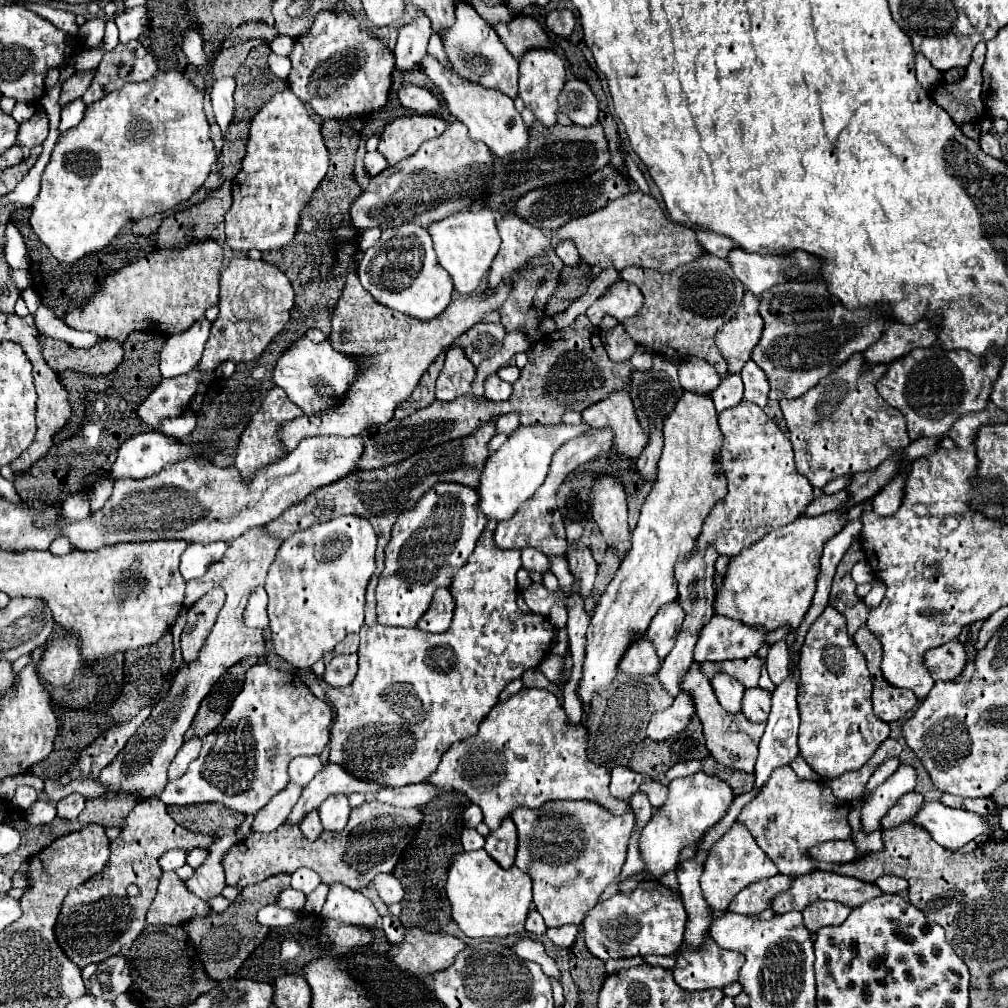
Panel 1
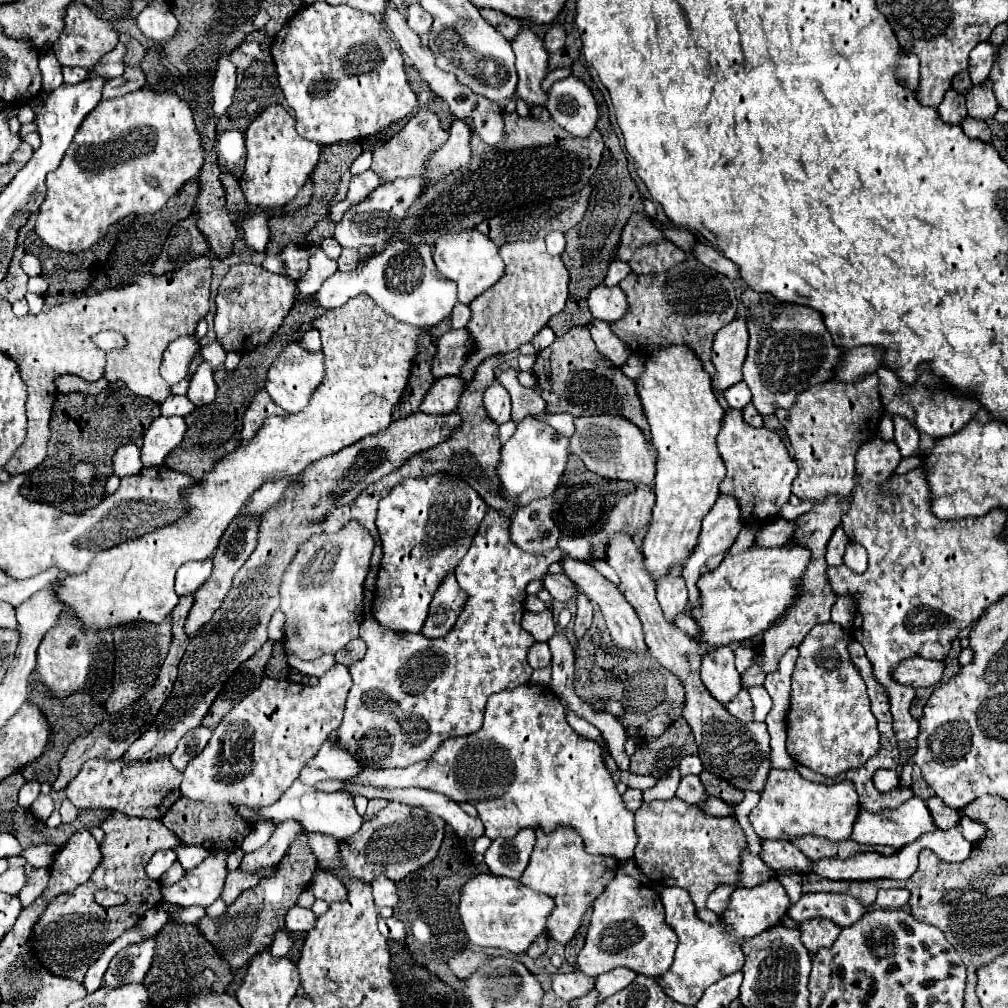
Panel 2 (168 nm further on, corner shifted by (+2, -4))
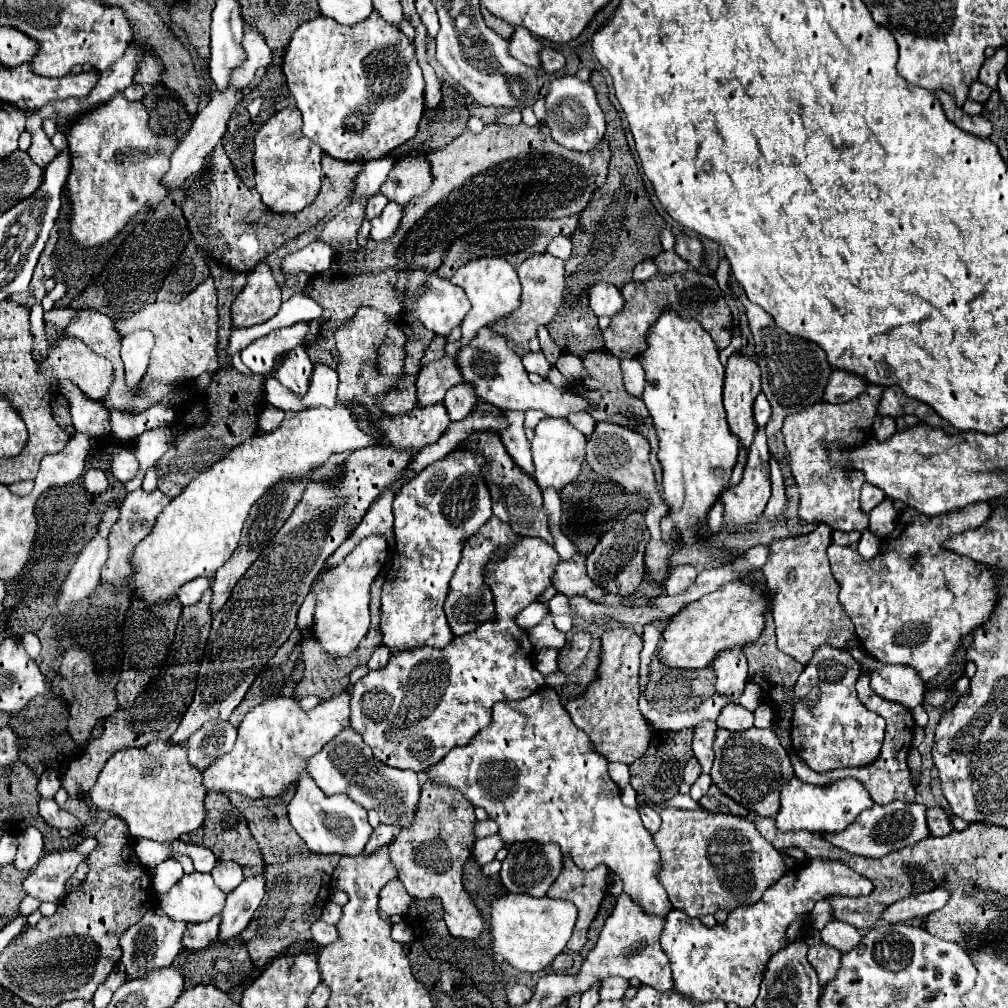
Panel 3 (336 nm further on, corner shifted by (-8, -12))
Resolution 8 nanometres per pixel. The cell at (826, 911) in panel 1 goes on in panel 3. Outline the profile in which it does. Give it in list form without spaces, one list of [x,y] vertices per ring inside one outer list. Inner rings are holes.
[[[822,942],[808,950],[808,960],[818,972],[820,986],[824,986],[826,982],[830,982],[836,976],[840,968],[840,956],[842,952],[838,952],[836,948],[828,948],[828,944],[822,944]]]

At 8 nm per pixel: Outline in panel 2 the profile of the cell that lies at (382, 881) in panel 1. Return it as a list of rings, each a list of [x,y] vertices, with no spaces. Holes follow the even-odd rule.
[[[378,876],[372,880],[372,890],[374,890],[374,902],[378,908],[396,906],[398,894],[396,894],[396,884],[392,880],[388,880],[386,876]]]

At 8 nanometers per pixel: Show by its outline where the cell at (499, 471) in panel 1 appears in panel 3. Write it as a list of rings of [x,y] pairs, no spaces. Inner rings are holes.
[[[544,418],[534,430],[534,440],[532,440],[532,458],[534,458],[534,480],[538,488],[544,492],[546,488],[556,488],[558,492],[574,482],[580,474],[582,462],[584,462],[584,446],[586,438],[582,432],[572,428],[566,420],[562,418]]]

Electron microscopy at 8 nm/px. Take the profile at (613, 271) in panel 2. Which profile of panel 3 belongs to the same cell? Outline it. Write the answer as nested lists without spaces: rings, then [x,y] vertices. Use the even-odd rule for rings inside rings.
[[[650,258],[650,260],[644,260],[642,264],[636,264],[636,268],[634,268],[634,280],[648,280],[648,278],[652,278],[656,272],[658,272],[658,270],[656,270],[652,258]]]

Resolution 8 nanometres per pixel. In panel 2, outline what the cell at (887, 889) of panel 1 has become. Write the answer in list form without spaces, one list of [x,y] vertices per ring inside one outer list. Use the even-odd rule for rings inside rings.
[[[898,888],[898,890],[880,890],[878,898],[876,898],[876,906],[878,908],[904,908],[910,900],[910,892],[906,888]]]

